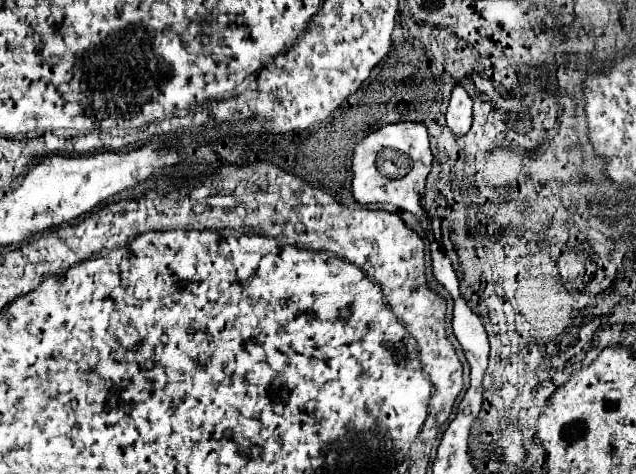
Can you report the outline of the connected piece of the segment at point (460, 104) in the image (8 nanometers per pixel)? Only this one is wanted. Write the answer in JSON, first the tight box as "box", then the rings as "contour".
{"box":[447,84,473,136],"contour":[[[457,84],[451,92],[451,100],[447,108],[447,126],[453,130],[455,136],[467,134],[471,126],[471,108],[473,108],[473,100],[465,92],[465,88]]]}

